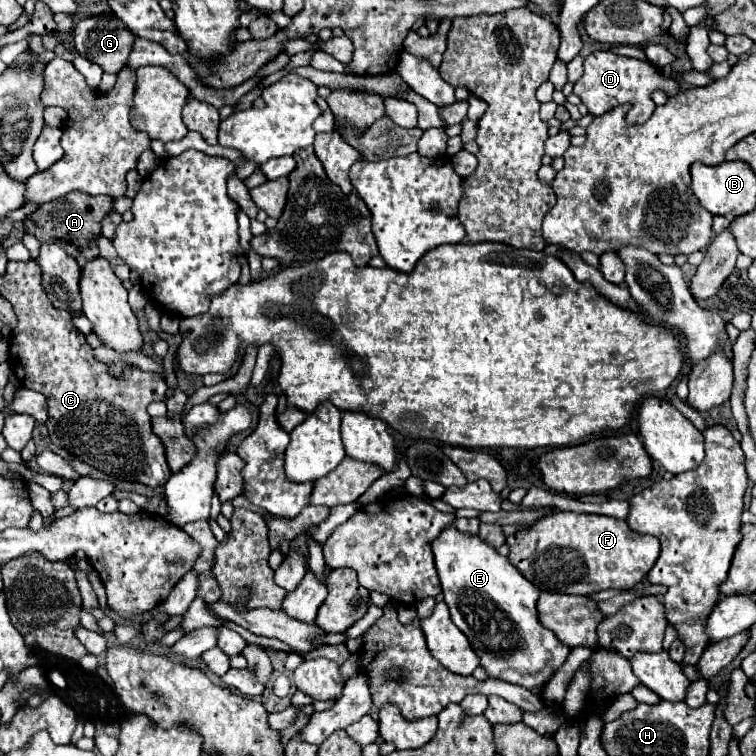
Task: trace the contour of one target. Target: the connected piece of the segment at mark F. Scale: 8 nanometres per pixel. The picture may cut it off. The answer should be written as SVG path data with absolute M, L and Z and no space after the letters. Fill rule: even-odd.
M556 511L542 517L528 529L520 529L516 535L510 535L506 543L510 545L510 563L516 565L530 583L534 583L540 591L566 595L594 595L606 589L630 589L646 577L660 555L660 541L652 535L634 533L624 519L568 511Z

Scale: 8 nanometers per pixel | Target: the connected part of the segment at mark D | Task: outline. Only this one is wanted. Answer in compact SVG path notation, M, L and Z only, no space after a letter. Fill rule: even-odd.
M594 51L592 55L588 55L584 61L584 75L574 83L574 93L582 99L582 103L588 107L592 115L604 115L618 105L630 103L632 107L626 114L628 117L625 117L628 124L642 124L652 116L656 105L651 95L658 89L672 97L680 91L680 83L672 77L664 77L664 73L658 67L644 59L620 57L610 51Z

